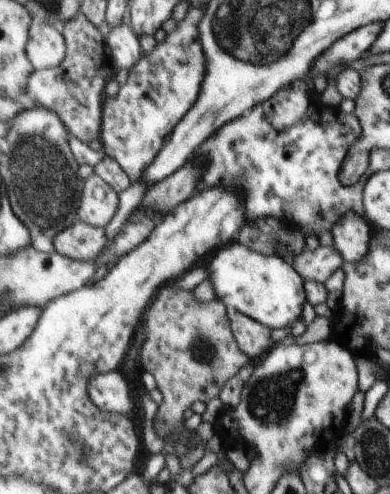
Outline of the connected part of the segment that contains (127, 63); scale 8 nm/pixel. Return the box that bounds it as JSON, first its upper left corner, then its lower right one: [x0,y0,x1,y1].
[103,23,145,73]

